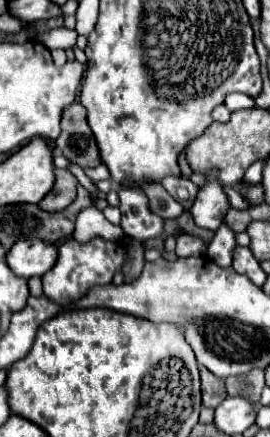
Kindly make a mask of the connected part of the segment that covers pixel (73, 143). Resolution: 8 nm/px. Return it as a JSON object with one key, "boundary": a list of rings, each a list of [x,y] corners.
{"boundary":[[[73,103],[63,111],[61,135],[57,137],[55,147],[59,147],[69,161],[81,165],[83,169],[101,163],[99,147],[87,123],[87,111],[81,103]]]}

